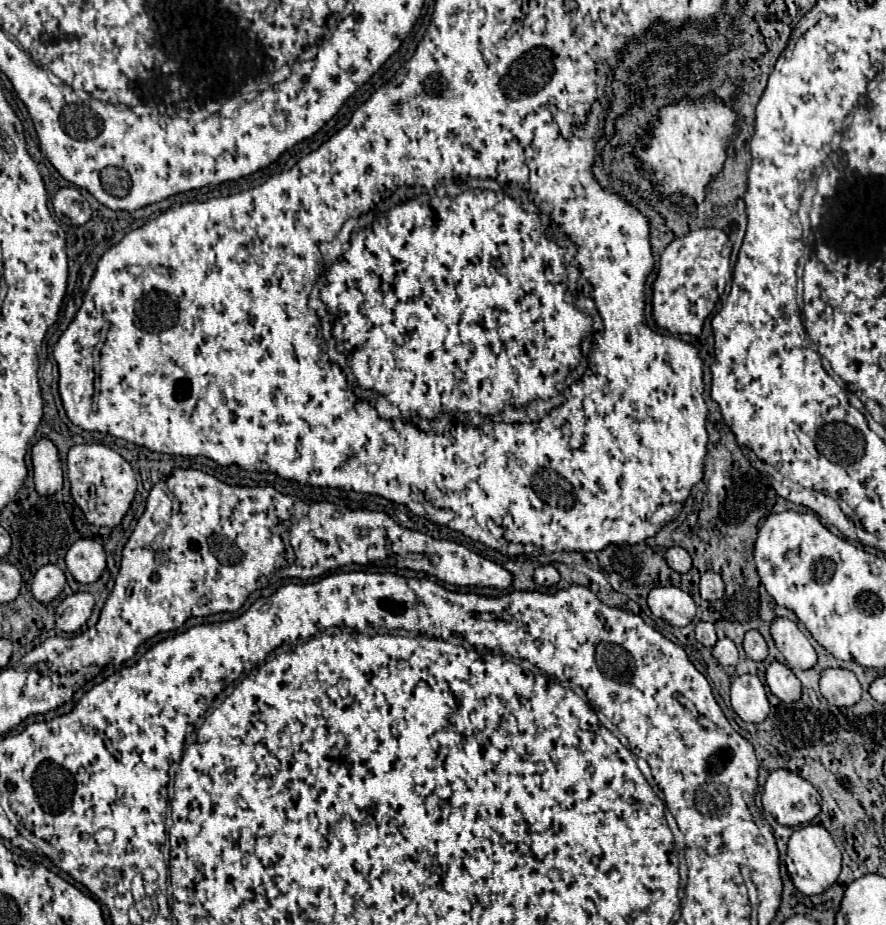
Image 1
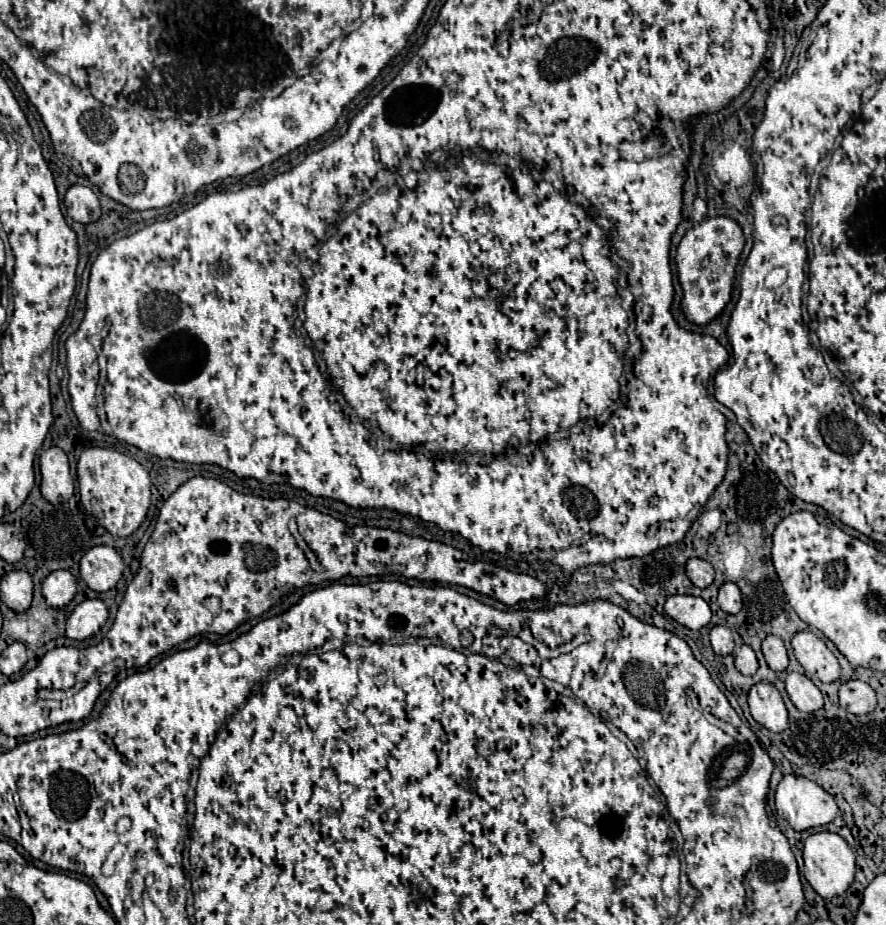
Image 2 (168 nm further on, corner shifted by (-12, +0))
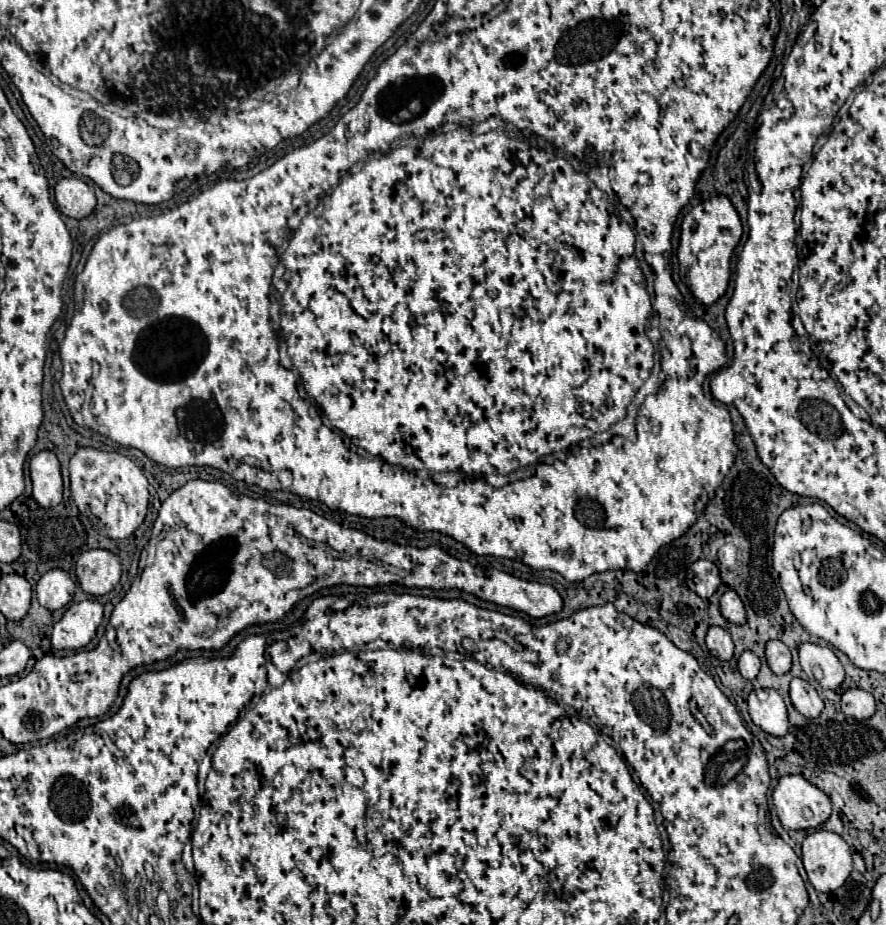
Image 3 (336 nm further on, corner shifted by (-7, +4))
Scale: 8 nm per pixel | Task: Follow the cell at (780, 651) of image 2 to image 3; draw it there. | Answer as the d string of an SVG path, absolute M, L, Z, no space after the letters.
M769 640L765 646L767 664L775 674L785 674L791 668L791 652L781 640Z

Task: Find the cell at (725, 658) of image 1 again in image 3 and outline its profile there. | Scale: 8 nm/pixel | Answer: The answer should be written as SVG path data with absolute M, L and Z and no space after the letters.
M743 652L743 654L739 656L737 664L739 664L739 672L741 672L741 676L743 676L743 678L749 678L749 680L753 680L753 678L757 676L759 666L761 666L759 658L757 658L753 652Z

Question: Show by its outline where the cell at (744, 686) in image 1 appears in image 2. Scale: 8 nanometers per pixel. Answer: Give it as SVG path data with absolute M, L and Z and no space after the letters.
M758 682L748 694L752 718L770 732L784 732L788 726L788 710L778 688L770 682Z

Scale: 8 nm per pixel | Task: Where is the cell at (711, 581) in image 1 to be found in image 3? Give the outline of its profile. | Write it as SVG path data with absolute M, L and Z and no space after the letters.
M727 590L721 596L721 614L727 620L735 622L735 624L743 624L743 620L745 620L745 608L743 608L743 602L737 596L735 590Z

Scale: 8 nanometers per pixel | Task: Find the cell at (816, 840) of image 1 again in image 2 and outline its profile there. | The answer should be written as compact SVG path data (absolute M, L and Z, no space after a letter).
M816 832L808 836L804 844L804 878L808 884L822 896L822 898L832 898L840 896L848 890L848 886L854 882L856 874L856 860L854 860L854 850L846 844L846 840L834 832Z

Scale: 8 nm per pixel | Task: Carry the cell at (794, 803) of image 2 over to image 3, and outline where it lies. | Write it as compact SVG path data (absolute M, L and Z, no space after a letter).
M781 776L773 790L773 806L785 830L821 826L831 814L831 800L803 776Z

